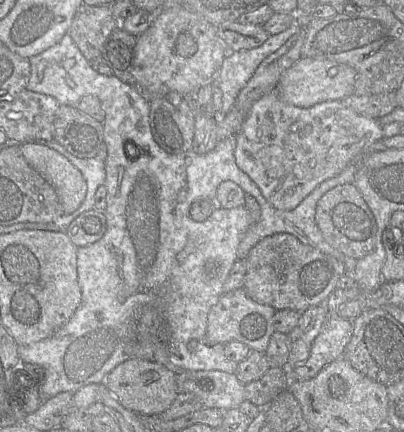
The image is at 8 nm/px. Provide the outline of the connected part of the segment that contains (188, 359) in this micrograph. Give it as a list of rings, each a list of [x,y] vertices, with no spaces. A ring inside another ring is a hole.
[[[65,34],[61,40],[41,52],[40,54],[34,55],[29,58],[30,62],[30,77],[26,86],[26,90],[49,95],[53,97],[59,105],[68,105],[76,107],[77,103],[82,97],[86,95],[96,96],[101,103],[102,109],[105,113],[105,120],[103,122],[104,130],[104,143],[107,147],[107,159],[105,161],[106,179],[104,185],[107,189],[107,205],[104,211],[107,228],[103,237],[95,242],[94,244],[77,248],[77,273],[79,286],[81,288],[82,299],[81,303],[76,310],[72,318],[61,327],[53,336],[44,339],[42,341],[33,343],[27,346],[19,346],[19,357],[20,361],[26,364],[32,364],[38,366],[42,371],[42,394],[45,397],[53,397],[61,392],[75,392],[81,387],[91,383],[103,383],[107,375],[119,364],[131,358],[131,344],[135,342],[137,337],[136,333],[136,313],[137,311],[149,304],[150,302],[161,302],[164,316],[170,327],[170,339],[169,339],[169,357],[171,364],[177,370],[186,371],[208,371],[208,370],[219,370],[227,373],[235,373],[238,363],[229,359],[225,354],[225,344],[216,344],[209,346],[202,342],[205,337],[207,330],[207,320],[211,308],[219,301],[223,293],[223,285],[229,275],[229,272],[237,260],[244,260],[249,251],[262,239],[267,236],[271,236],[277,233],[289,233],[295,236],[303,244],[307,244],[321,251],[322,253],[332,256],[341,261],[345,266],[345,275],[352,276],[354,278],[354,269],[358,259],[353,259],[344,256],[340,251],[333,248],[323,237],[320,229],[318,228],[315,221],[316,205],[320,198],[332,188],[353,183],[356,172],[356,163],[351,164],[342,170],[339,174],[332,178],[329,178],[320,183],[296,208],[289,211],[278,210],[274,208],[262,195],[262,192],[258,186],[250,179],[250,177],[244,173],[236,164],[234,152],[236,147],[235,136],[226,137],[218,140],[214,149],[205,154],[197,154],[193,150],[189,150],[180,154],[170,154],[164,151],[154,140],[151,128],[150,128],[150,117],[149,117],[149,99],[136,87],[135,85],[128,85],[118,79],[116,76],[105,76],[96,72],[90,65],[90,62],[83,56],[77,45],[74,43],[69,34]],[[224,181],[233,181],[238,184],[246,194],[251,195],[256,199],[261,208],[260,219],[256,222],[253,221],[251,213],[246,209],[245,206],[239,206],[235,208],[223,208],[221,205],[215,209],[212,214],[204,222],[196,222],[190,217],[190,206],[194,201],[197,200],[213,200],[216,197],[218,186]],[[191,340],[197,340],[197,347],[195,351],[188,349],[188,343]]]

